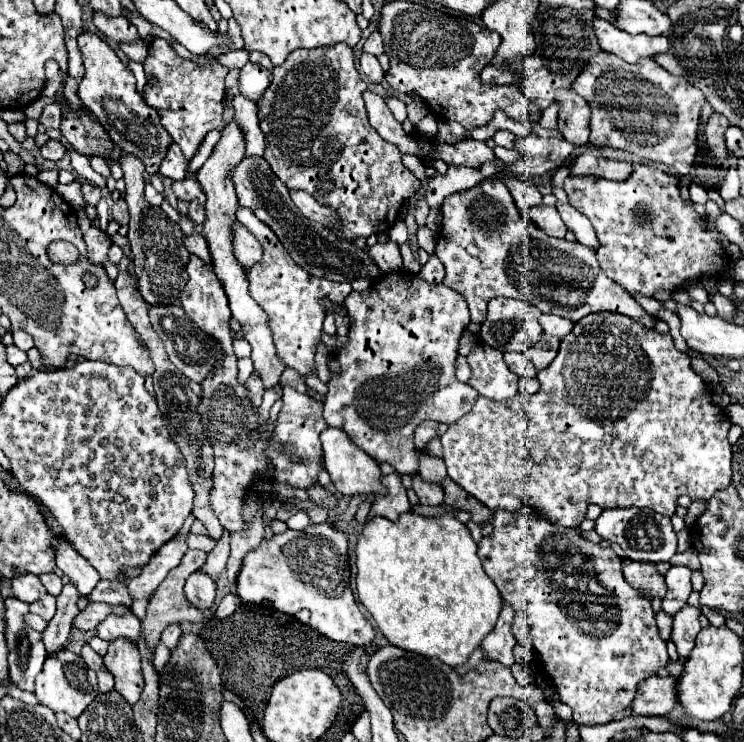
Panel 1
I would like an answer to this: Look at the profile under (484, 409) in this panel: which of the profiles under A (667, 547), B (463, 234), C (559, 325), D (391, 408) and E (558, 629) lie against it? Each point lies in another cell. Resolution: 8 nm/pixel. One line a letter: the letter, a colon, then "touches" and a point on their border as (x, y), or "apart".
A: touches (637, 507)
B: touches (618, 313)
C: touches (567, 333)
D: touches (466, 412)
E: touches (536, 514)

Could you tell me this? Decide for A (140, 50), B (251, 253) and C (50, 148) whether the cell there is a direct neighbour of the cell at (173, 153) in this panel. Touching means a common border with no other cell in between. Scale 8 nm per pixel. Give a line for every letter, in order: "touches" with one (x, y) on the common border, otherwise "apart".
A: apart
B: apart
C: apart

